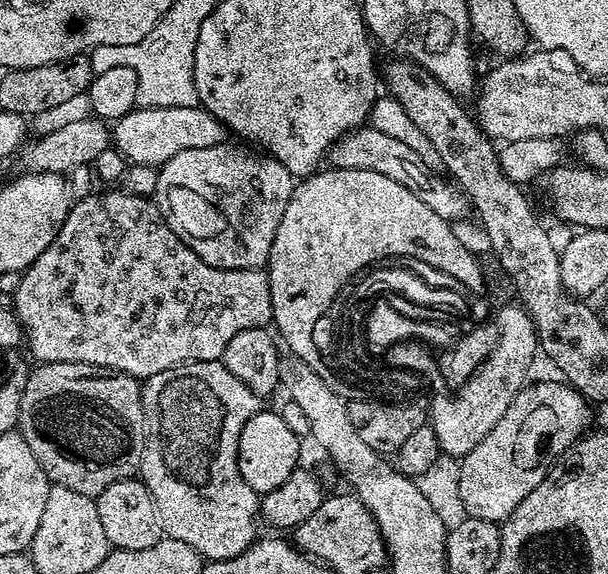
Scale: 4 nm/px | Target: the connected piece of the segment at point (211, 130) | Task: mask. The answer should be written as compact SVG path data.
M200 105L190 107L162 107L131 109L122 119L118 119L110 129L112 145L124 157L125 162L133 165L165 165L174 155L181 151L198 151L198 147L214 147L225 144L226 130L224 125L210 111Z

